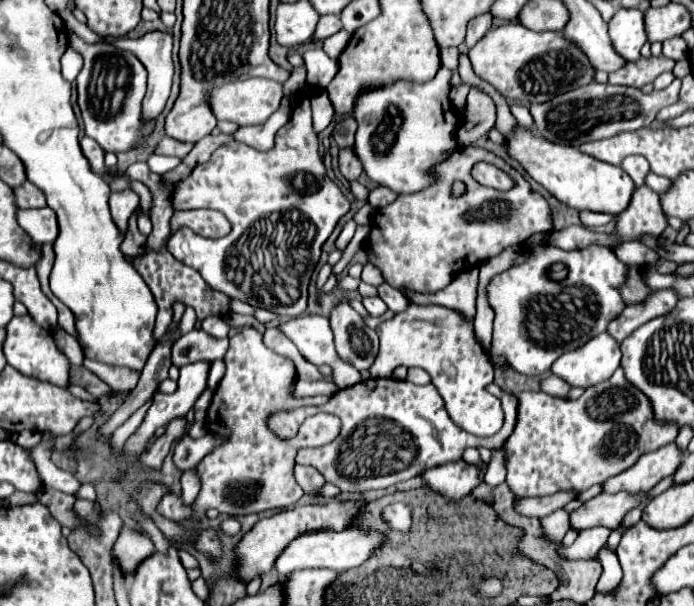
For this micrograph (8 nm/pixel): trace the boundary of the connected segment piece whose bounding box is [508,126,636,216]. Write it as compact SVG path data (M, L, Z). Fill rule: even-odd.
M520 126L514 136L508 138L508 154L516 158L526 168L526 172L554 198L576 210L594 210L616 216L626 210L636 188L634 180L620 166L610 166L602 160L582 154L578 148L550 144L548 140L542 140Z

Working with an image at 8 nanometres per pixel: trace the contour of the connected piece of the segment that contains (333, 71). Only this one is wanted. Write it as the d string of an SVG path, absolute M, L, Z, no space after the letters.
M312 48L302 54L306 70L308 70L308 82L313 86L326 88L334 76L338 74L338 60L330 58L324 50Z

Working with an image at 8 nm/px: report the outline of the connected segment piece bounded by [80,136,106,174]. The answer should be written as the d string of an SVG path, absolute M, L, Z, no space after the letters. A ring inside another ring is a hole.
M84 136L84 138L80 140L80 146L82 146L84 156L86 156L88 162L90 162L92 172L102 174L102 170L104 170L104 154L106 154L106 150L102 150L100 144L98 144L96 140L90 140L88 136Z

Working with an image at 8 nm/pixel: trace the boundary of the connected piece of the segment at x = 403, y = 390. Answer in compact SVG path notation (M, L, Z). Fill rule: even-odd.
M370 378L366 382L360 382L356 386L338 390L324 406L302 406L302 408L294 408L294 410L278 410L274 414L268 416L268 428L282 440L294 438L298 434L300 424L318 412L328 412L328 414L336 414L342 420L342 430L338 434L336 440L332 440L330 444L318 446L318 448L300 448L296 454L296 462L298 464L310 464L314 468L318 468L322 472L322 476L326 478L326 482L336 484L342 492L366 492L366 490L380 490L380 488L388 488L396 482L404 482L410 480L418 474L422 474L422 470L426 470L426 442L432 442L432 450L430 450L430 468L438 466L442 462L458 462L462 460L462 454L466 448L488 448L488 450L498 450L502 448L502 444L506 442L506 438L510 436L510 432L514 430L514 420L516 420L516 404L514 404L514 396L508 392L502 392L496 384L488 384L486 390L490 394L494 394L496 398L502 400L502 406L506 410L506 422L500 428L500 432L496 432L490 438L478 438L478 436L470 436L466 432L462 432L446 414L444 408L444 400L438 394L438 390L432 384L426 386L416 386L410 382L402 382L402 380L394 380L394 378Z

